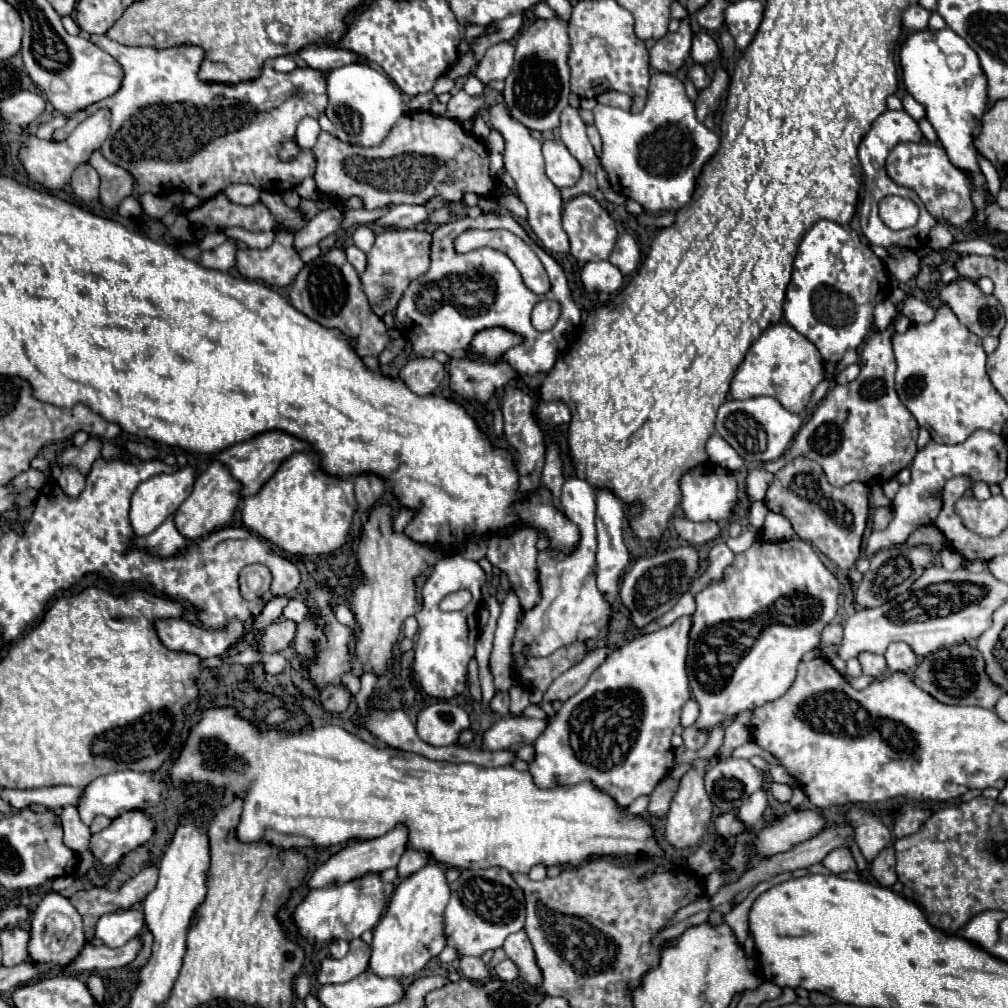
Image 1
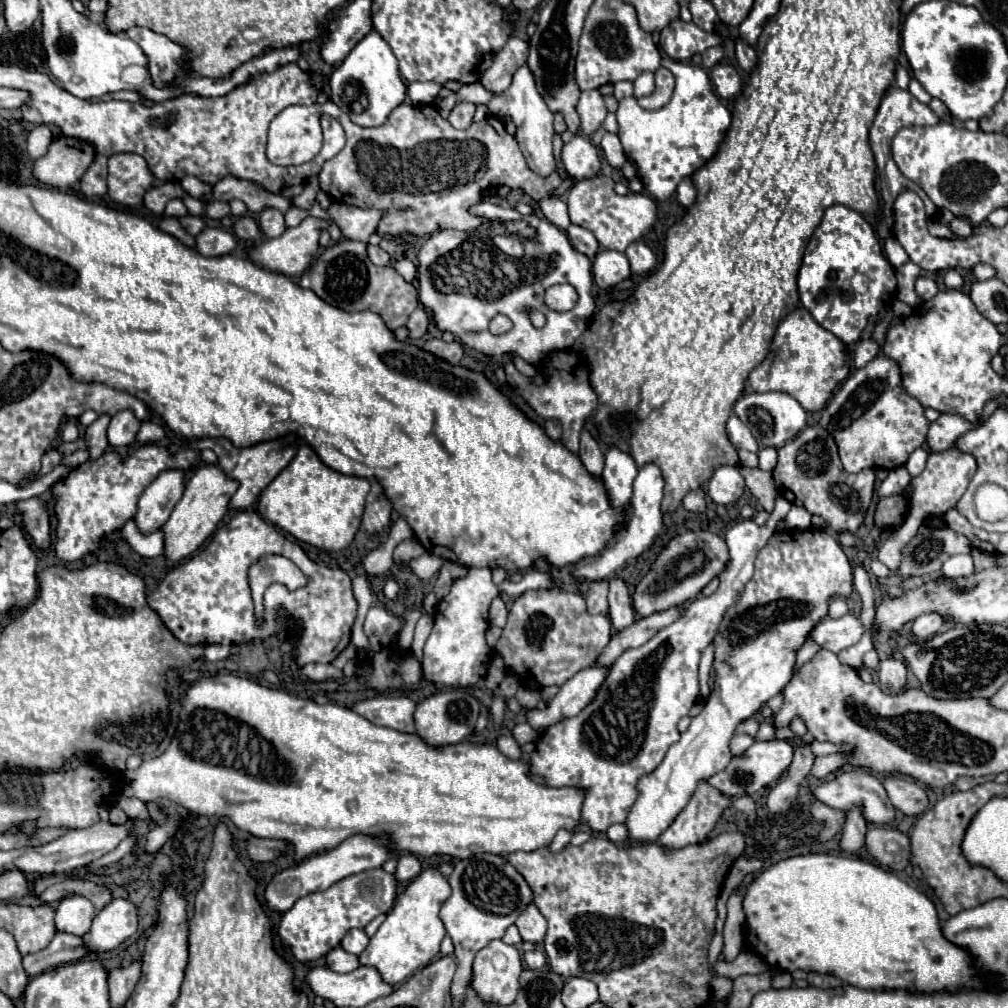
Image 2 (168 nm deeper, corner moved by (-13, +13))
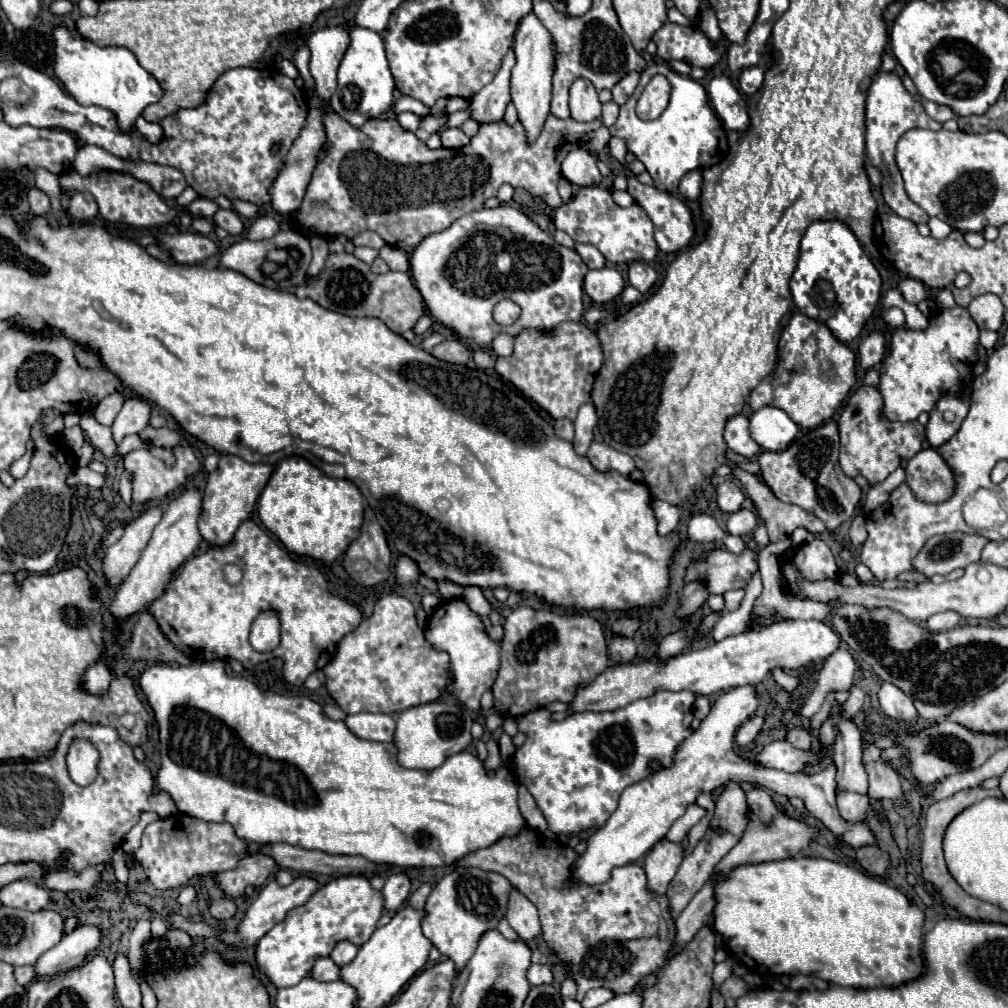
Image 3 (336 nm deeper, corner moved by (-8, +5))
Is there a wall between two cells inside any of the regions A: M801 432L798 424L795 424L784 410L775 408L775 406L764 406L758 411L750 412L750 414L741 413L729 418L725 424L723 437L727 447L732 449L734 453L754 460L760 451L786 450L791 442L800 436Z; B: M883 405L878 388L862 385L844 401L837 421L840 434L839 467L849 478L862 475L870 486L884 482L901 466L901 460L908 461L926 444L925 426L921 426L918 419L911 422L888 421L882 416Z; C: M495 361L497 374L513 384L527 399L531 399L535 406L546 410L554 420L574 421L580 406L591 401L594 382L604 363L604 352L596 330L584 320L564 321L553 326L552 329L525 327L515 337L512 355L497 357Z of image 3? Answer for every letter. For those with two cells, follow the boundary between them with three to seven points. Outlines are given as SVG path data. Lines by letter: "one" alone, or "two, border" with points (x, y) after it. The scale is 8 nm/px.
A: two, border (748, 414), (749, 433), (761, 450)
B: one
C: one

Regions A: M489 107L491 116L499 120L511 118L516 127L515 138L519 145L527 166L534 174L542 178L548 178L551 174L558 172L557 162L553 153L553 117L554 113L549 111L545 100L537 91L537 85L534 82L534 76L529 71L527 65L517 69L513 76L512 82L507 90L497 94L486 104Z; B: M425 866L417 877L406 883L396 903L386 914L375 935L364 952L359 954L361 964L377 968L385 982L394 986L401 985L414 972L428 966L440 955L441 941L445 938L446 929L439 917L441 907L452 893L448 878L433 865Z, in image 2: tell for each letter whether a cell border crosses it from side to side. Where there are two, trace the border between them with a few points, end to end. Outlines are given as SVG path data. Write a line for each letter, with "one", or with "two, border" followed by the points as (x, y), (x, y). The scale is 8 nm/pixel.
A: one
B: one

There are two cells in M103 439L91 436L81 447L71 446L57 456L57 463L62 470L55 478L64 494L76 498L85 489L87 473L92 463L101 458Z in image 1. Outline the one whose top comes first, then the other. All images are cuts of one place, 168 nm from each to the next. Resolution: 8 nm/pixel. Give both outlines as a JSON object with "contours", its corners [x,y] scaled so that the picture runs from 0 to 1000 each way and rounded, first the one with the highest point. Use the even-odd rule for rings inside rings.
{"contours":[[[[90,433],[80,443],[70,442],[58,450],[57,459],[61,463],[71,461],[76,463],[81,470],[86,471],[91,464],[91,459],[100,454],[102,438],[102,436]]],[[[71,461],[61,463],[60,471],[55,474],[56,479],[63,487],[63,490],[75,494],[84,485],[85,472]]]]}

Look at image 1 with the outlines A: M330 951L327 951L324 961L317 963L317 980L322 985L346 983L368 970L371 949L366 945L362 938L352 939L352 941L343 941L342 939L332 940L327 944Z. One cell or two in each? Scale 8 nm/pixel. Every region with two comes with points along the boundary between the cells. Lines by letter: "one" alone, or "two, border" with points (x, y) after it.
A: two, border (349, 942), (348, 952), (342, 958), (335, 958), (327, 954)

